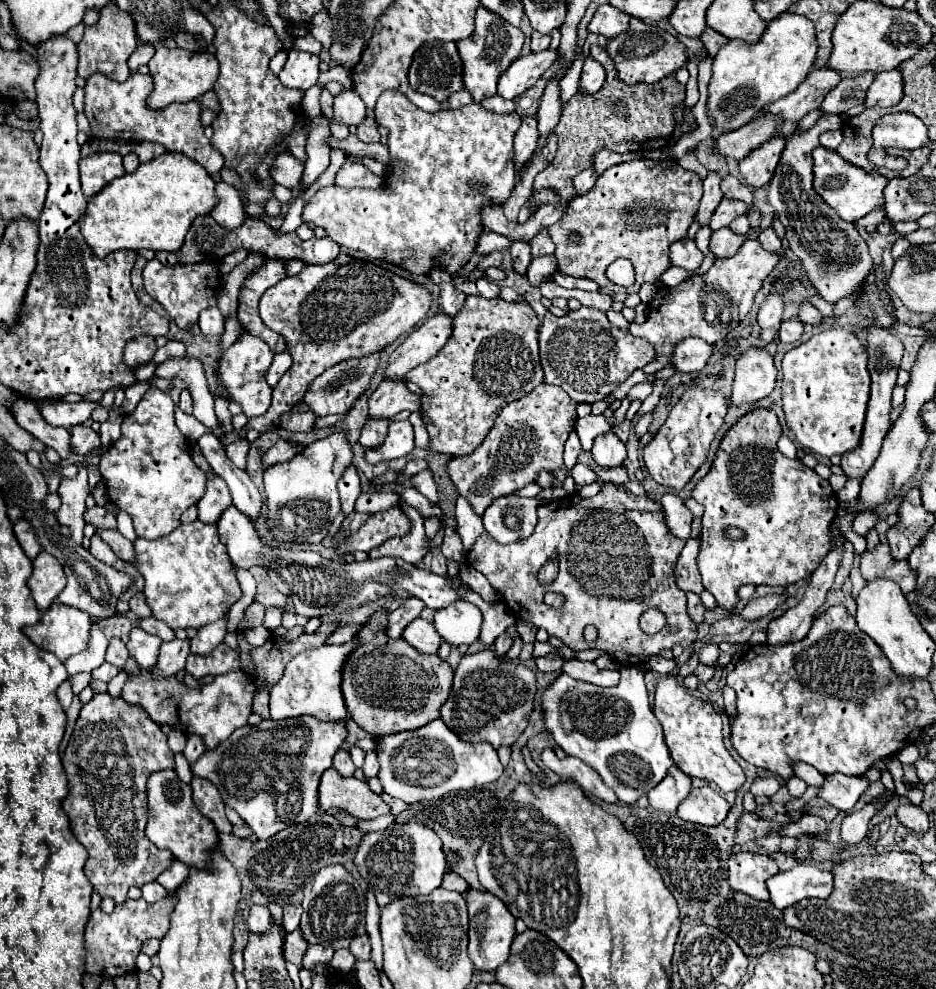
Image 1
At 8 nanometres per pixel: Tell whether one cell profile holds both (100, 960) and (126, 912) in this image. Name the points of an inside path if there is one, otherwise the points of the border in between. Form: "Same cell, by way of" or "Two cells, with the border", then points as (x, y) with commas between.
Same cell, by way of (103, 935)

